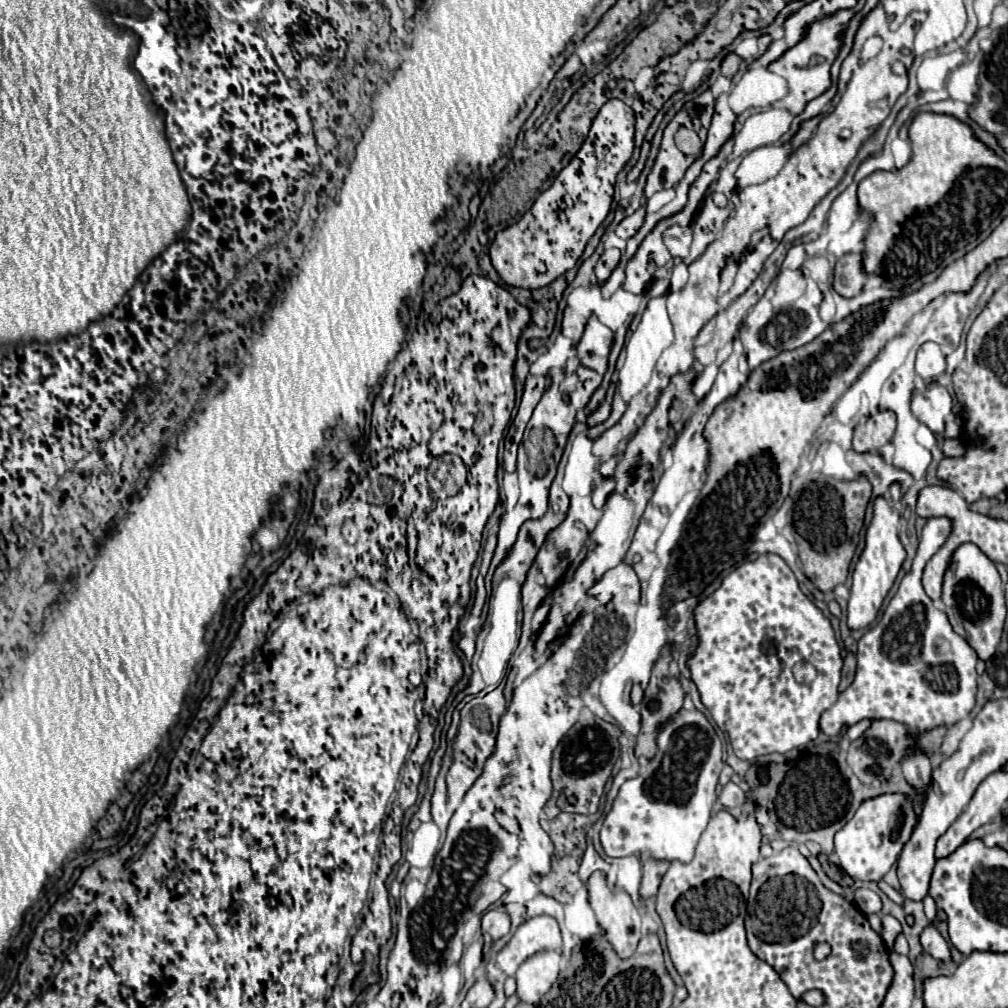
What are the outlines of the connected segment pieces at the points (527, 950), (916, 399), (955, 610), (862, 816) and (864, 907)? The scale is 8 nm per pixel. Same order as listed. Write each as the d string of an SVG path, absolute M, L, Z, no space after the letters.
M539 915L539 917L533 917L525 923L521 923L515 931L515 935L511 937L511 941L493 957L489 959L487 963L487 979L495 991L495 999L493 1001L505 1001L505 991L503 991L503 983L507 977L513 977L517 967L529 957L529 955L535 955L537 951L545 951L545 949L553 949L553 951L561 951L561 933L559 933L559 927L557 927L557 921L551 917L551 915Z
M937 381L927 383L921 391L913 391L911 397L913 415L923 421L937 437L943 437L945 417L951 413L951 395Z
M963 543L953 551L949 567L943 575L941 601L953 631L975 649L979 659L991 659L1005 625L1005 591L995 563L977 545Z
M881 793L863 801L849 823L835 833L835 853L847 875L859 881L879 881L899 859L903 845L909 841L917 823L911 795Z
M859 887L853 891L853 895L855 895L855 903L861 911L867 911L867 913L879 913L881 911L881 899L871 889Z

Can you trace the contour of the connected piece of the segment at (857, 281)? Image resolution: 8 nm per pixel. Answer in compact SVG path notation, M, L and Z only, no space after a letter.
M851 253L851 255L843 255L843 259L839 259L835 263L835 273L833 273L833 289L841 295L841 297L855 297L861 293L863 285L865 285L865 271L861 267L861 255L859 253Z

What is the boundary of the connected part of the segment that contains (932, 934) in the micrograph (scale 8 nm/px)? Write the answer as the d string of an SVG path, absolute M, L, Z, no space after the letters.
M927 925L923 929L923 933L921 933L921 945L935 959L939 959L939 961L951 961L949 945L947 945L947 941L941 937L941 933L933 925Z

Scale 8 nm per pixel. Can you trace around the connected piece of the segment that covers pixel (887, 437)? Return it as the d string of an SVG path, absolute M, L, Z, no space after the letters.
M879 411L879 413L871 415L864 424L856 426L852 447L858 453L865 453L867 449L879 449L881 445L891 441L893 433L895 433L895 413Z

